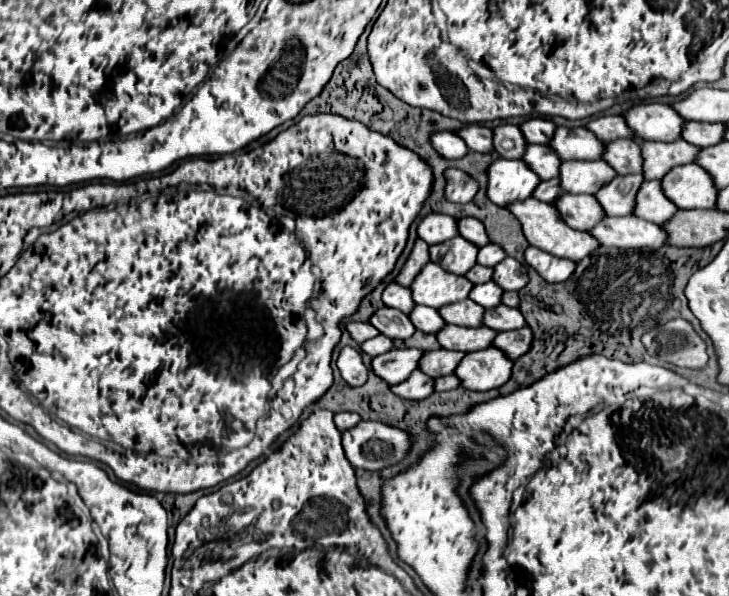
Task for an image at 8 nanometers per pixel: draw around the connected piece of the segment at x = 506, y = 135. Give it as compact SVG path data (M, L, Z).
M500 124L494 128L494 152L500 158L518 160L518 158L522 158L524 148L526 148L526 140L518 126Z

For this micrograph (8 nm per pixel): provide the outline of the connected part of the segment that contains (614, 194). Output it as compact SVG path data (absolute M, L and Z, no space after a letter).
M628 174L628 176L614 176L594 198L602 202L602 210L606 210L606 216L626 216L634 210L634 198L644 182L642 174Z

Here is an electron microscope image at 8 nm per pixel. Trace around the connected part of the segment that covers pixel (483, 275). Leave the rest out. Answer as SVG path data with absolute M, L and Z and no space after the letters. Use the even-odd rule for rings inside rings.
M476 264L474 268L470 268L468 274L464 274L470 282L474 284L484 284L484 282L490 282L492 280L492 268L486 268L486 266L480 266Z

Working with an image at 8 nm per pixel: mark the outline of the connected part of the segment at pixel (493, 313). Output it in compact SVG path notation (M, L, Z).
M498 304L496 308L490 308L484 312L484 326L492 328L494 332L506 332L506 330L518 330L526 326L522 312L518 308L508 308L504 304Z

